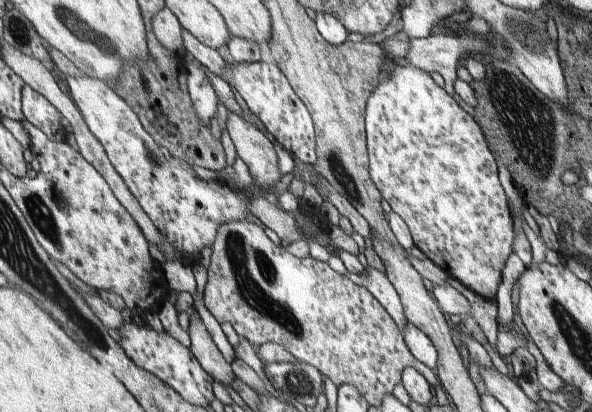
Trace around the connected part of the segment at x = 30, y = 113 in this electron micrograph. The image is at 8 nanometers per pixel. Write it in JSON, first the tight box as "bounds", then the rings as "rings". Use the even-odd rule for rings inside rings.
{"bounds":[23,87,66,141],"rings":[[[30,87],[23,88],[24,116],[36,128],[43,129],[53,141],[65,141],[66,128],[62,126],[63,113],[43,94]]]}

